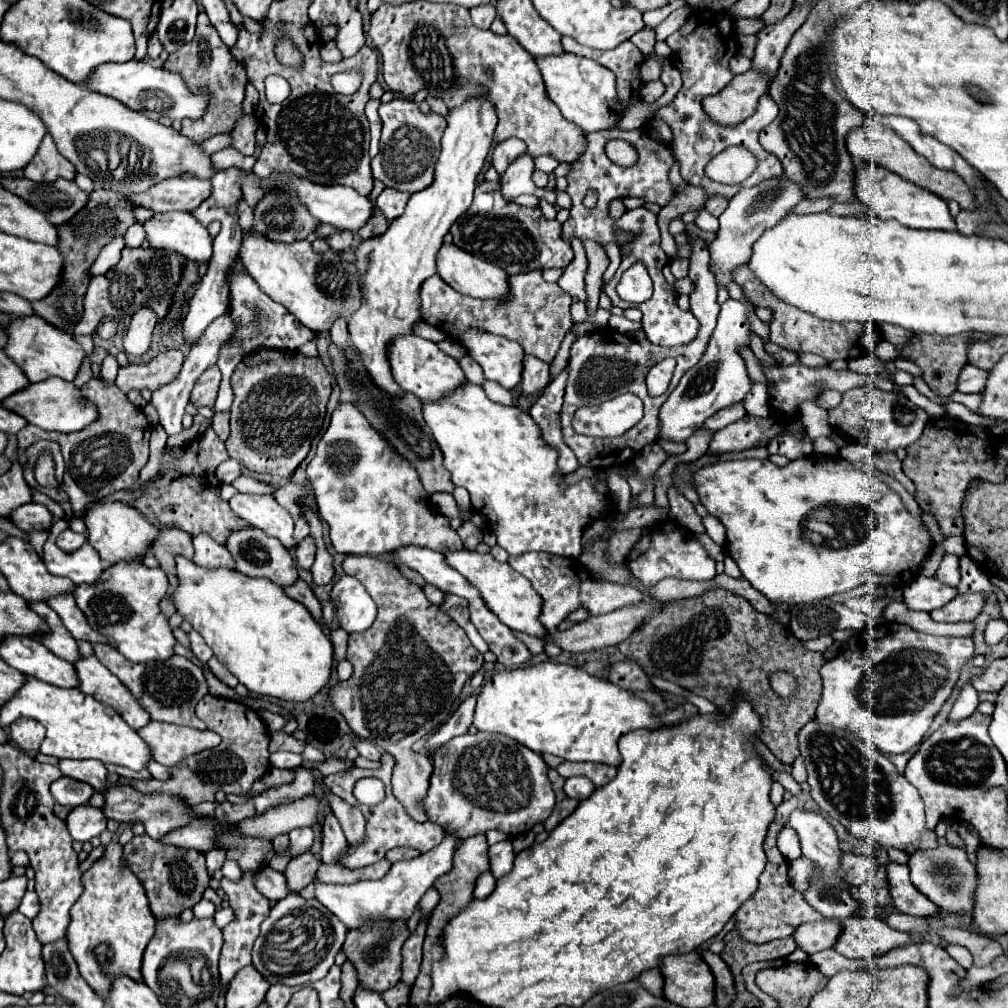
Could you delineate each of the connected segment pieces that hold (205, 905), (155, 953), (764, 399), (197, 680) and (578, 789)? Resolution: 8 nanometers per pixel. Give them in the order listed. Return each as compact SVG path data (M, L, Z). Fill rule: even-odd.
M201 899L197 905L193 905L193 915L195 917L212 917L216 911L216 906L210 901Z
M167 919L167 921L157 921L157 931L151 939L151 943L147 945L145 949L145 955L143 955L143 967L141 967L141 973L143 973L143 981L151 987L151 989L161 989L161 983L159 983L159 971L161 967L165 965L165 961L171 957L171 955L191 955L191 953L197 953L201 951L201 955L221 955L221 947L223 947L223 937L221 937L221 929L213 923L213 919L193 919L189 923L181 923L179 919Z
M753 383L753 389L745 397L745 409L749 415L755 415L755 417L769 417L771 415L767 385Z
M97 643L93 645L95 657L115 675L119 681L137 697L137 703L151 715L155 721L165 721L165 723L175 723L175 725L187 725L193 729L205 729L205 723L195 715L195 705L197 701L209 691L205 677L201 669L191 663L185 657L173 655L173 659L165 659L163 663L129 663L119 651L115 651L109 645Z
M569 777L565 781L565 793L567 793L567 797L577 799L577 801L587 799L593 793L593 789L595 787L593 787L593 783L587 777Z

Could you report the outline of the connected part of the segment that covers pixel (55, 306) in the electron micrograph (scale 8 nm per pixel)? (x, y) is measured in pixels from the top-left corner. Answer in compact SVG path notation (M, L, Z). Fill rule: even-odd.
M95 189L89 193L89 201L87 205L69 221L57 227L57 235L59 235L59 243L57 249L63 255L63 269L61 269L61 279L57 283L57 287L47 295L47 299L41 299L37 303L31 303L35 315L43 317L47 323L51 323L53 327L69 333L73 339L77 339L77 343L83 345L85 351L85 365L91 367L91 355L93 355L93 339L91 337L79 337L73 335L73 327L81 321L83 315L83 297L85 291L89 287L91 275L89 275L89 267L93 265L93 261L97 259L99 251L115 237L125 235L125 231L135 223L133 217L133 203L129 203L123 195L117 195L115 191L107 191L107 189Z

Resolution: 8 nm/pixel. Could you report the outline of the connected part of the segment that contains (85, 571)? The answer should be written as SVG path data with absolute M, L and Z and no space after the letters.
M47 539L43 563L51 575L67 577L73 583L95 583L103 571L103 561L89 543L73 553L65 553L55 545L55 539Z

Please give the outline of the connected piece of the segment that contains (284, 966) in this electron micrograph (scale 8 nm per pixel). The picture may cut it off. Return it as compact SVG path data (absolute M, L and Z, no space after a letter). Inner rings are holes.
M289 893L271 907L269 917L261 923L261 935L253 947L253 965L269 983L303 985L323 979L341 951L347 929L335 915L321 907L317 899L303 899L299 893ZM301 953L301 963L293 963L293 955Z

